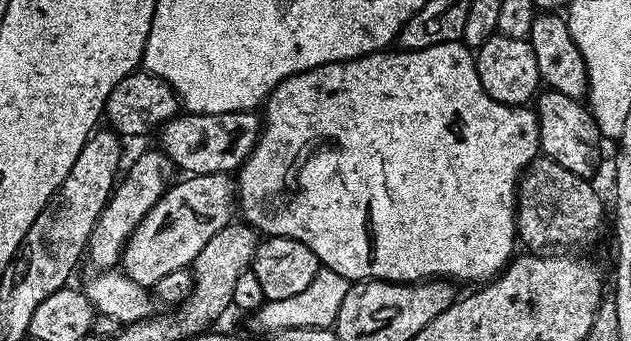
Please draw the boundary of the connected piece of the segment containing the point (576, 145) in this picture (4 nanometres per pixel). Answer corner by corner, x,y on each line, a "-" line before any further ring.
548,89
535,98
534,112
540,124
540,153
558,163
558,167
574,171
574,175
591,178
591,173
600,161
600,141
602,142
602,134
596,126
596,120
592,118
591,108
581,98

